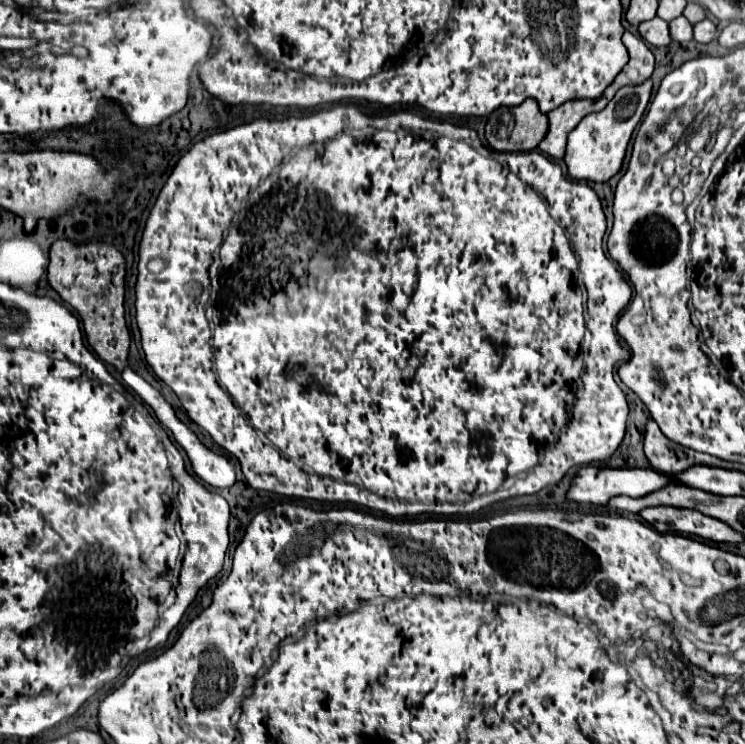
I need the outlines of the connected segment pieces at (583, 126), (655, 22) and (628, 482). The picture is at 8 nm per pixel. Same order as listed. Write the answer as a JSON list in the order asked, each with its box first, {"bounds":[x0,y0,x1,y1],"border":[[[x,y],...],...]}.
[{"bounds":[564,79,652,181],"border":[[[652,79],[640,85],[622,87],[614,95],[614,99],[606,105],[606,109],[586,115],[582,123],[578,123],[578,127],[574,127],[568,135],[568,147],[564,155],[564,161],[568,165],[568,175],[580,181],[608,181],[612,175],[616,175],[622,167],[632,133],[638,127],[646,105],[650,103],[650,95],[652,95]]]},{"bounds":[638,17,672,47],"border":[[[654,17],[650,21],[644,21],[638,25],[638,33],[642,35],[644,41],[648,41],[650,45],[656,45],[656,47],[666,47],[672,43],[672,37],[670,37],[670,27],[666,21],[662,21],[660,17]]]},{"bounds":[568,467,678,505],"border":[[[584,467],[578,471],[570,491],[568,499],[576,503],[594,503],[594,505],[606,505],[616,495],[628,495],[628,497],[642,497],[652,491],[658,491],[670,483],[678,483],[670,475],[664,475],[654,469],[632,469],[632,467],[620,467],[620,469],[598,469],[598,467]]]}]

